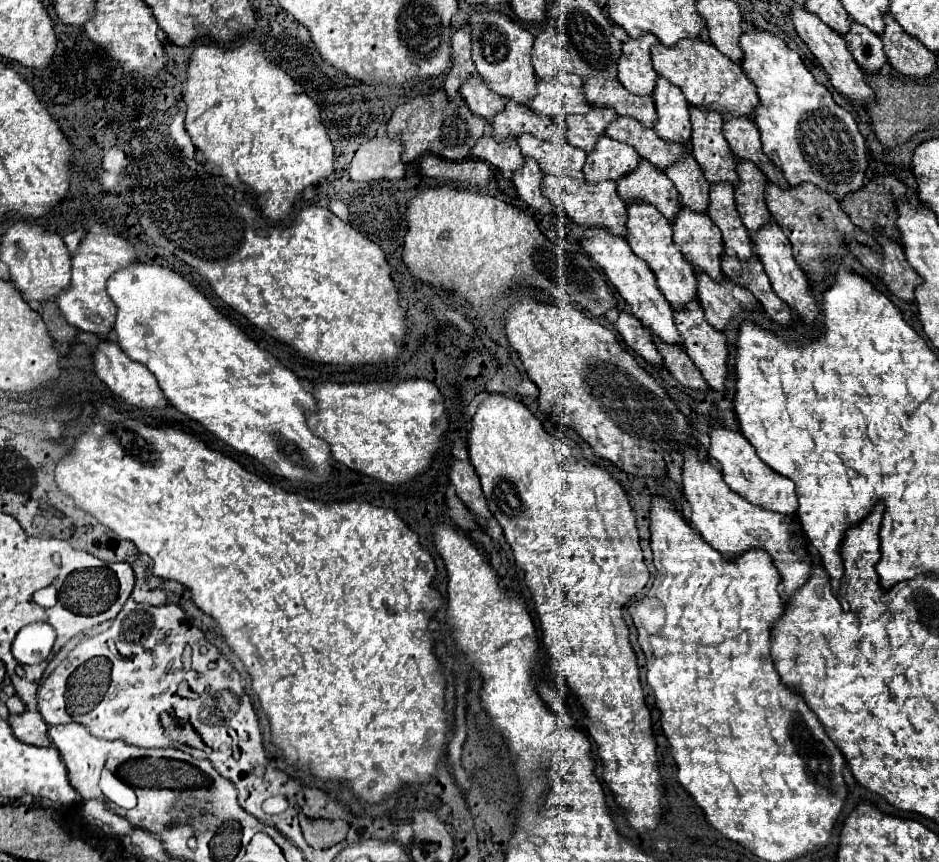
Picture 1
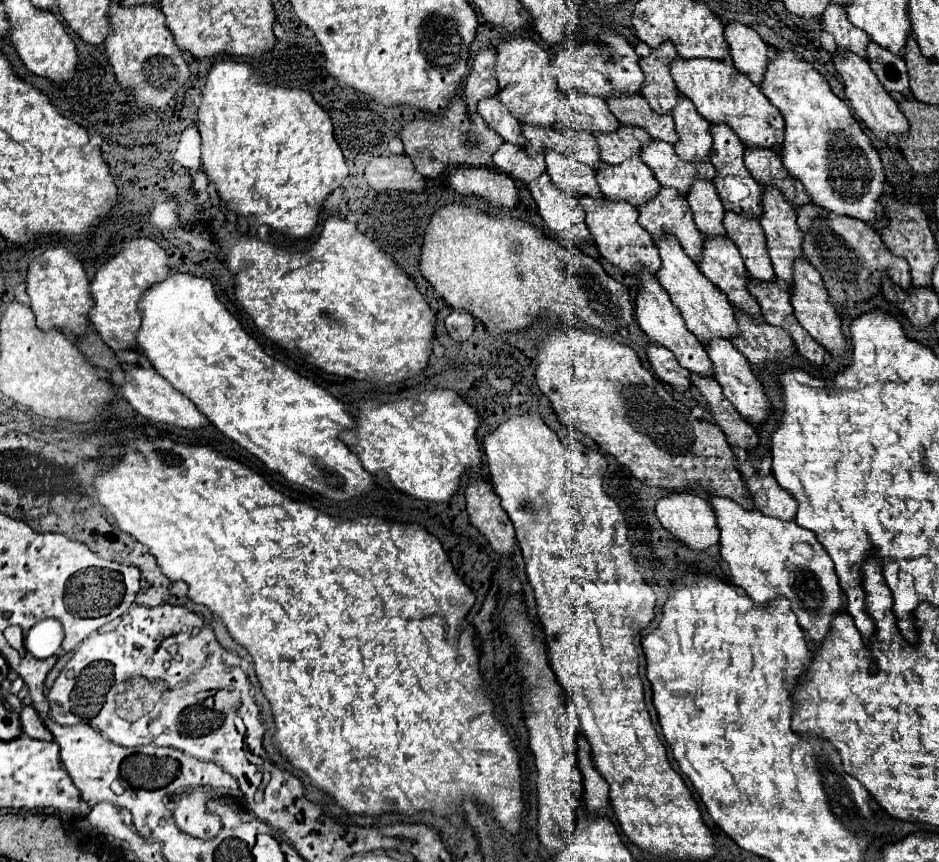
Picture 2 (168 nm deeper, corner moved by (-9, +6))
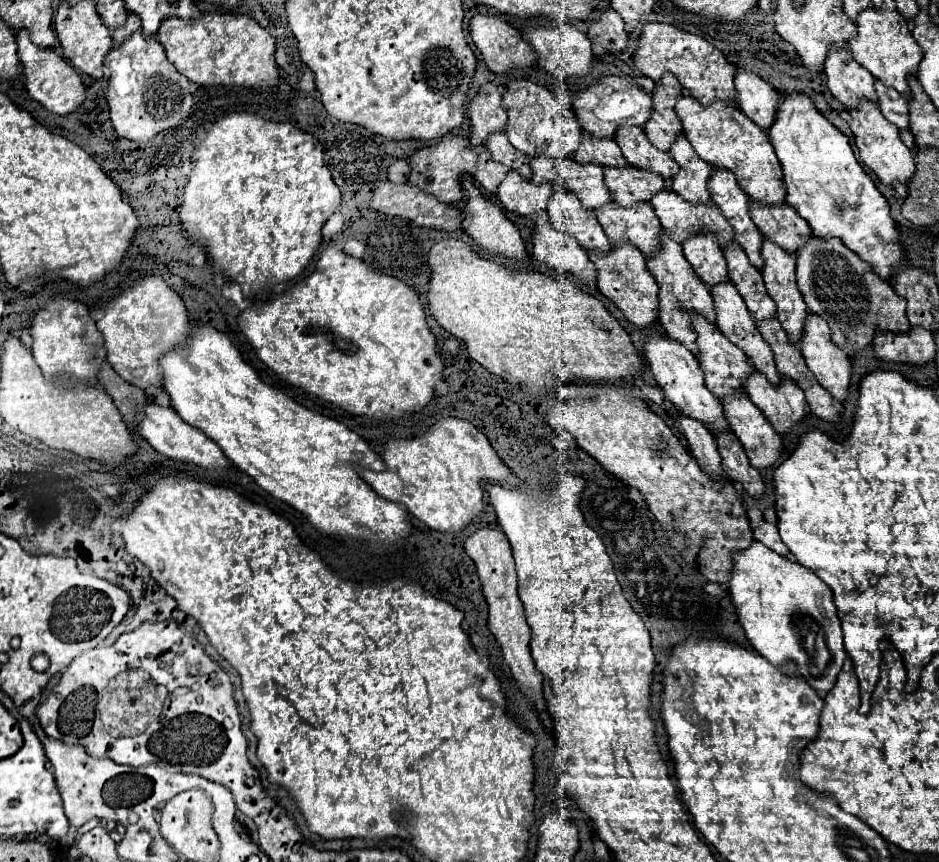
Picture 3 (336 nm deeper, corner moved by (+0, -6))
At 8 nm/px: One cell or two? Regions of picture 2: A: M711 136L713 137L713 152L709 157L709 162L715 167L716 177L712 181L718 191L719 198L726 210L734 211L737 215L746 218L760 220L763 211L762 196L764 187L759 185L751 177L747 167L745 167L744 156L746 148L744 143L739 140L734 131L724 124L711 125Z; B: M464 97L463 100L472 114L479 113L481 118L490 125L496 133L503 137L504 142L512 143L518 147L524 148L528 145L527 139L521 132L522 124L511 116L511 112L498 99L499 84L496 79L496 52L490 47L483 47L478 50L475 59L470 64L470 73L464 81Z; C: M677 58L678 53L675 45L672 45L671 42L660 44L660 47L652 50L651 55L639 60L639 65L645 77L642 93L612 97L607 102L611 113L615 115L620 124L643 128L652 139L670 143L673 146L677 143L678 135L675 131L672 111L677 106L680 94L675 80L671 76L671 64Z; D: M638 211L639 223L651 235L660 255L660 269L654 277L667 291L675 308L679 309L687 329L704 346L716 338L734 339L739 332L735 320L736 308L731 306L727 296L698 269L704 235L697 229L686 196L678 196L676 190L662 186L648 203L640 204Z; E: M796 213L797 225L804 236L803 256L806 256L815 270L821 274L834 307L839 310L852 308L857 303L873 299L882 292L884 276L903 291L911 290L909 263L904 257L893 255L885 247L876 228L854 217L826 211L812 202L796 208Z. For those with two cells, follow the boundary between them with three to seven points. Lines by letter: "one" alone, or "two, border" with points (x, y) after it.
A: one
B: two, border (497, 94), (495, 93), (492, 96), (483, 98), (477, 104), (478, 112)
C: two, border (639, 94), (658, 114), (671, 115)
D: two, border (656, 243), (665, 233), (672, 234), (677, 239), (682, 250), (697, 266)
E: one

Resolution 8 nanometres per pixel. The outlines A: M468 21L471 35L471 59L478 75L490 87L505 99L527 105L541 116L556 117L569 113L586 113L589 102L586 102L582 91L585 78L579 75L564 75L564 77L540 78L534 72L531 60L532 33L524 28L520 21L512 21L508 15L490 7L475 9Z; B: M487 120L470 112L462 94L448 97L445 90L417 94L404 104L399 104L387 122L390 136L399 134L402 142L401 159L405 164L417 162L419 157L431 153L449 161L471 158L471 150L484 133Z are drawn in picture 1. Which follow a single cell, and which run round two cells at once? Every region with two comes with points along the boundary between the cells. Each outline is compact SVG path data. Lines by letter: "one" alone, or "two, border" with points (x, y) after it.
A: two, border (537, 77), (534, 86), (535, 93), (527, 104)
B: one

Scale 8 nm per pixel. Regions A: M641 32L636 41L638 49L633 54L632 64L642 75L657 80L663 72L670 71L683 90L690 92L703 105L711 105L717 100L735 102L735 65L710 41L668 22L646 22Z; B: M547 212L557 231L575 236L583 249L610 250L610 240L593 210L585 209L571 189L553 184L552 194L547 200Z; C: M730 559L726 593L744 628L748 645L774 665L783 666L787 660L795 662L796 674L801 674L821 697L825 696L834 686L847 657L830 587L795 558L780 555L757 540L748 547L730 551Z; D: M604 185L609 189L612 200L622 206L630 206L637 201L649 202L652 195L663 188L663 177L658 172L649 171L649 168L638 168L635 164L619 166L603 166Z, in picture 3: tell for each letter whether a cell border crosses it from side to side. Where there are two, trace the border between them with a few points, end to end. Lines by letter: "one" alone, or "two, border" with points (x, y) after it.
A: one
B: one
C: one
D: one

